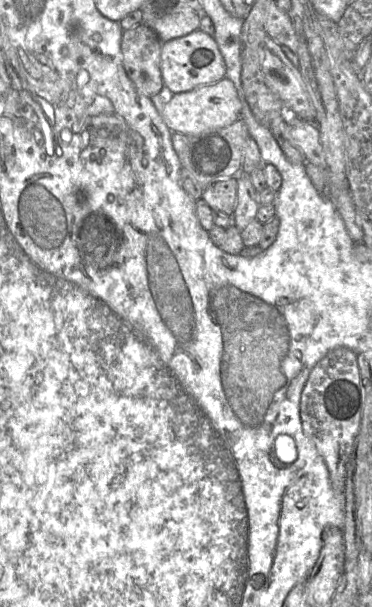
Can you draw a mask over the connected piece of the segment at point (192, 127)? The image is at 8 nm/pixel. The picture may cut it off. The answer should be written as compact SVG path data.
M223 77L210 85L168 95L161 111L161 117L172 132L198 136L233 123L240 118L240 113L239 94L234 84L228 78Z

